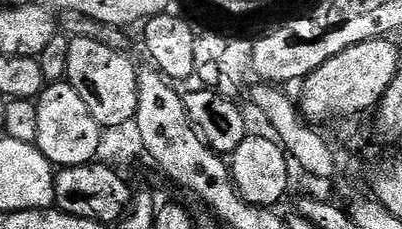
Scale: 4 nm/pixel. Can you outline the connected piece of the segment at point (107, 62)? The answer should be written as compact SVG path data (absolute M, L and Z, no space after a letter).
M72 38L69 45L69 69L66 82L77 89L78 95L89 105L89 113L99 126L106 129L134 119L137 113L137 81L139 71L127 60L128 56L89 39Z

